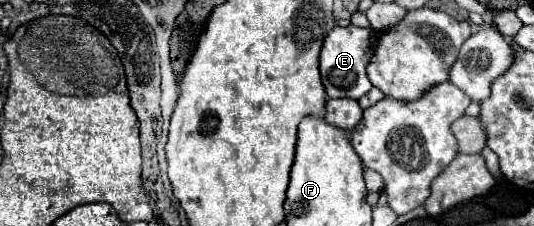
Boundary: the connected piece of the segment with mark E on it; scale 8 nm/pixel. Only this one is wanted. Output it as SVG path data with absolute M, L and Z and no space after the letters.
M356 25L350 27L334 27L322 45L320 51L320 73L322 83L330 99L338 97L350 97L360 99L372 89L372 83L368 81L368 61L372 61L372 53L376 51L376 31L374 29L362 29Z

